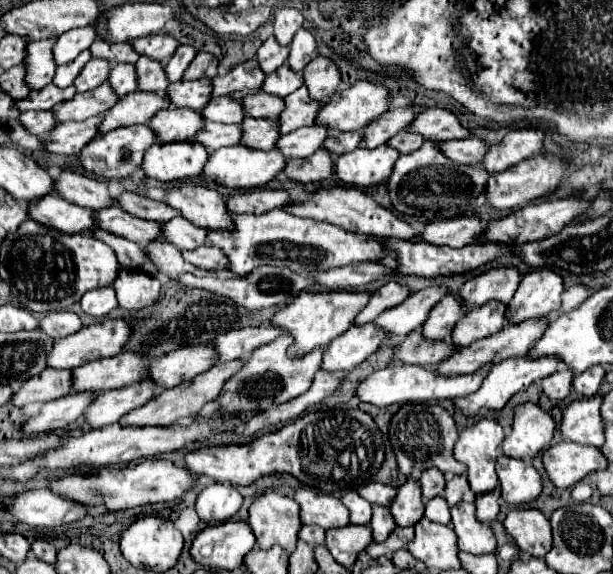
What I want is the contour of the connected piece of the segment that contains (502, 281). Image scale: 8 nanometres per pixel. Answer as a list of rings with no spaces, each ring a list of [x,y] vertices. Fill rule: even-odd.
[[[498,267],[490,269],[462,285],[458,291],[458,299],[464,307],[482,307],[488,301],[506,303],[514,297],[514,289],[518,289],[520,273],[514,267]]]

